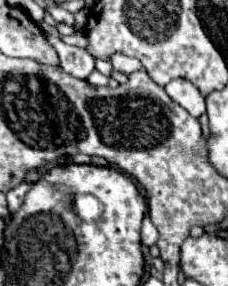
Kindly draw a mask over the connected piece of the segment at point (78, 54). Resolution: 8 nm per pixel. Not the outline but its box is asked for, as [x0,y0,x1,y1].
[49,36,95,80]

